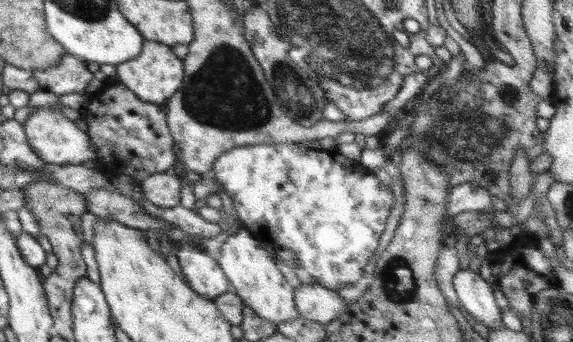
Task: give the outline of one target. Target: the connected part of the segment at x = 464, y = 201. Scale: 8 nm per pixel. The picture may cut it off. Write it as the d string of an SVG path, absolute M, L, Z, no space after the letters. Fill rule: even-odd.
M463 182L450 190L449 199L445 204L447 218L450 221L453 217L468 211L493 212L491 205L491 194L486 188L476 186L474 182Z

